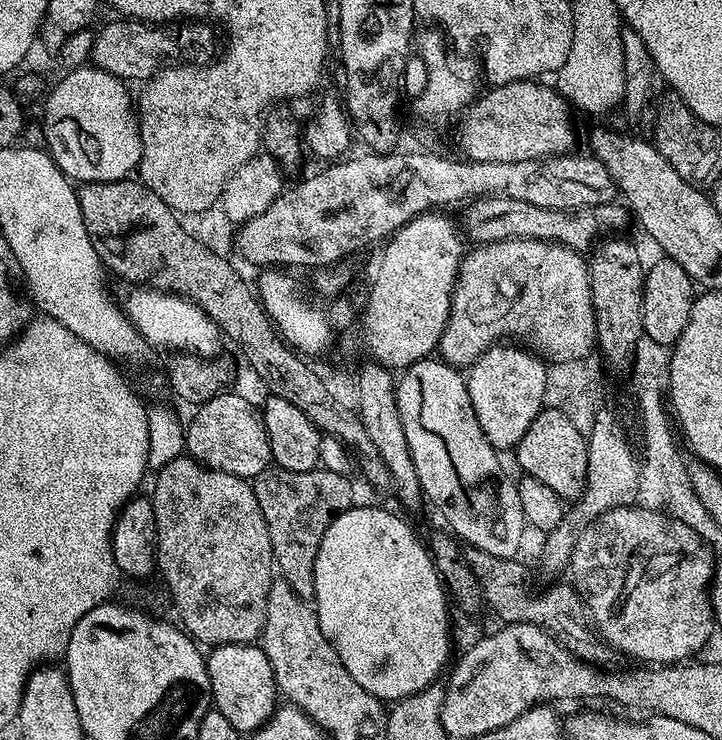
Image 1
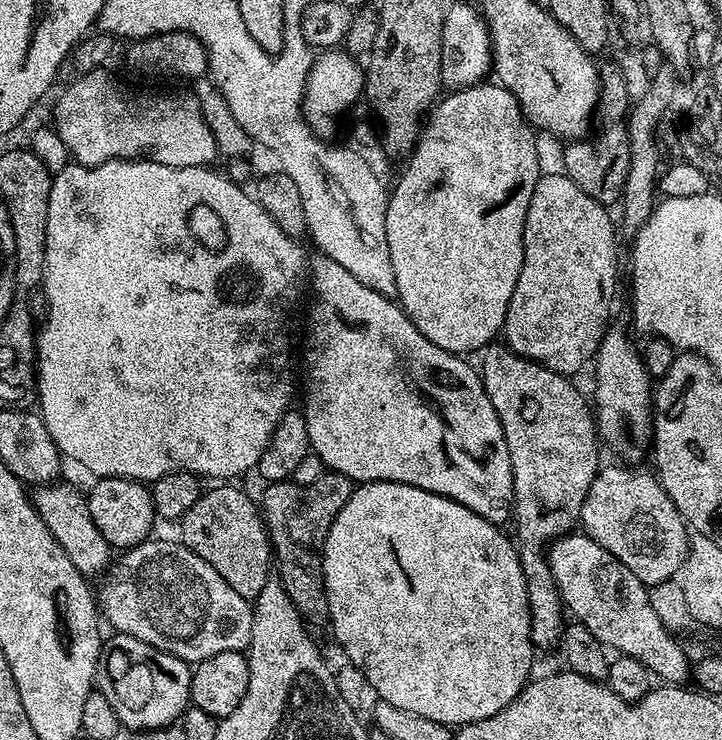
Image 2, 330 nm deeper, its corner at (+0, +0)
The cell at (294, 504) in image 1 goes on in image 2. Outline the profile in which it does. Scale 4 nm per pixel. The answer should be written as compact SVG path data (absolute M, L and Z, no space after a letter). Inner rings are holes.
M328 470L313 483L298 485L289 478L271 481L265 488L268 489L264 492L264 504L262 500L262 515L264 526L268 529L268 539L272 541L275 575L300 611L301 620L309 625L327 625L329 619L328 599L324 593L324 543L334 518L338 518L338 510L342 510L342 506L350 502L354 482L346 474Z

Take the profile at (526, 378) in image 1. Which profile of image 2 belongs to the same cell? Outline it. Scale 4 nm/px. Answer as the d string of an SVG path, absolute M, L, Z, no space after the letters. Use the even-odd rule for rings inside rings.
M559 171L552 172L549 174L541 175L539 182L534 186L534 194L530 194L530 206L526 210L526 222L524 223L524 261L522 262L522 270L518 274L518 286L514 286L514 294L510 298L510 306L506 310L506 318L504 319L504 327L502 329L502 340L507 347L511 348L512 351L517 352L520 356L525 356L527 360L536 360L540 364L545 364L550 370L555 372L562 372L565 374L573 374L579 372L595 357L596 352L599 350L599 344L603 340L604 333L608 331L610 327L610 321L608 319L612 316L612 299L616 296L616 230L618 234L618 228L615 224L612 225L612 216L605 205L600 204L594 198L590 198L590 194L585 194L583 190L578 190L578 186L574 186L574 182L569 176L561 174Z

